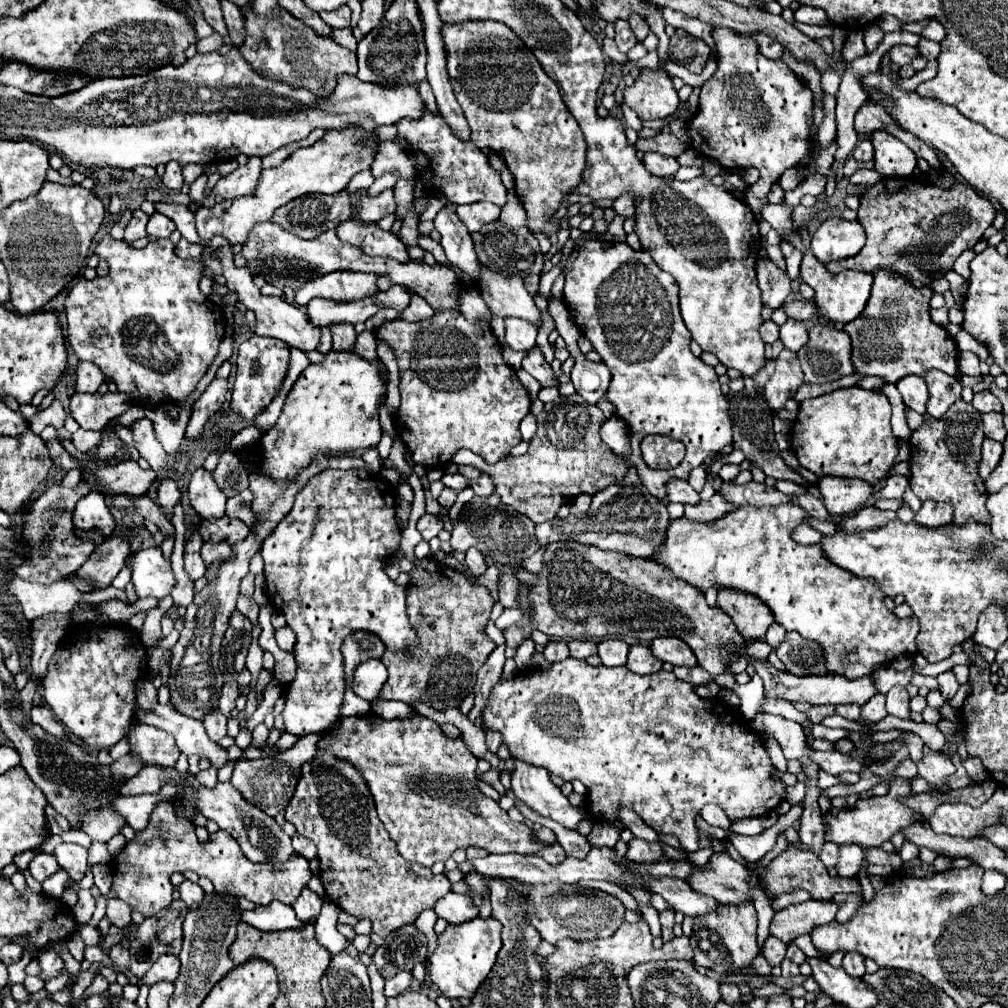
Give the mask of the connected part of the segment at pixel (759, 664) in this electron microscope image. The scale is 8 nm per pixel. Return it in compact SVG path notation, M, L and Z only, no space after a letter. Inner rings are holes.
M749 659L749 663L755 667L757 675L763 679L763 687L765 687L765 697L767 699L787 699L787 701L805 701L809 705L841 705L841 703L857 703L857 705L865 705L873 695L879 693L879 689L875 687L873 677L859 677L859 679L847 679L843 675L815 675L815 677L795 677L791 673L781 673L777 671L769 661L757 661L757 659Z

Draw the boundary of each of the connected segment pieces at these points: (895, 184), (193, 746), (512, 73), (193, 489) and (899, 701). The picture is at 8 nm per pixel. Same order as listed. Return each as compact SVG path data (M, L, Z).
M917 177L909 179L881 179L875 185L869 185L865 195L861 195L861 207L859 207L859 223L865 227L867 243L855 257L849 257L845 261L831 261L827 265L829 271L839 273L845 269L859 269L873 273L875 269L889 269L891 273L897 273L905 277L911 285L917 289L931 287L933 279L941 273L953 269L955 259L967 251L973 249L973 245L983 237L983 231L993 223L995 219L995 207L991 201L981 197L969 183L957 181L953 189L941 189L927 181L921 181Z
M157 703L157 707L151 713L145 713L139 707L135 713L141 723L147 723L147 725L151 723L151 725L161 727L167 733L171 733L183 755L195 753L197 757L209 757L215 767L223 767L227 763L227 751L223 747L215 745L207 737L201 721L185 717L179 711L171 709L169 705L161 705L161 703Z
M499 21L443 23L441 31L449 81L473 129L473 145L489 147L509 167L515 177L515 193L527 211L529 229L549 237L559 233L551 215L559 209L561 199L579 185L587 143L561 99L557 83L545 75L515 31Z
M197 469L189 483L189 501L197 515L205 521L219 519L225 515L225 501L227 497L215 485L213 475L205 469Z
M893 687L887 693L887 713L901 719L909 719L909 695L905 687Z

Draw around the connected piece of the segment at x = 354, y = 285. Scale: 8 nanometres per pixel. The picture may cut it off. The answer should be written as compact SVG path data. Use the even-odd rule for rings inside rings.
M333 271L323 277L315 277L307 281L303 287L295 289L295 301L299 305L307 305L307 301L315 297L333 299L333 301L353 301L355 297L365 297L367 293L375 293L375 273L347 273Z

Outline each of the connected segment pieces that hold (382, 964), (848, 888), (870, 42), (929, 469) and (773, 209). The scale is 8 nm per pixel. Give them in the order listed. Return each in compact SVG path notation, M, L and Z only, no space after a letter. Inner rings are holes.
M415 923L403 925L401 929L393 931L373 955L373 963L385 979L395 977L401 971L411 971L419 961L425 959L427 937L415 927Z
M795 847L785 849L779 857L775 857L769 867L767 873L759 879L759 885L763 889L767 889L771 895L779 895L779 893L789 893L793 889L805 889L811 893L811 899L817 901L831 901L835 893L857 893L863 895L863 887L859 883L859 879L841 879L841 877L829 877L825 865L819 861L819 857L815 857L815 853L805 853L799 851Z
M871 25L871 27L867 27L867 29L865 29L865 45L867 45L867 51L875 51L877 45L881 43L883 35L885 35L885 33L881 31L879 25Z
M963 399L955 401L949 411L941 419L933 419L931 415L923 415L923 425L913 433L911 445L911 489L921 501L951 501L955 509L955 525L967 521L967 517L975 517L977 521L989 523L989 513L985 507L987 491L983 479L977 475L977 463L981 457L983 421L981 413Z
M793 189L793 191L789 191L785 195L785 203L783 205L767 205L767 209L763 209L761 217L769 221L769 225L779 233L779 237L783 237L785 233L795 233L795 235L799 233L795 229L795 225L793 225L793 217L791 215L793 215L793 209L799 205L801 197L803 195L799 193L799 189L797 189L797 193Z

